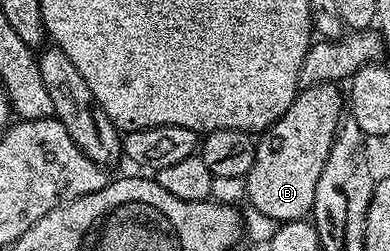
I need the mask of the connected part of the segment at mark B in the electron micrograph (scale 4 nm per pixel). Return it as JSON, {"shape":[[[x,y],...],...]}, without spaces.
{"shape":[[[336,82],[316,83],[314,87],[298,90],[295,101],[283,117],[279,117],[256,140],[255,165],[251,165],[247,176],[249,183],[249,204],[252,210],[277,220],[278,224],[293,219],[305,219],[312,212],[315,201],[315,185],[319,185],[319,173],[327,165],[327,153],[335,137],[335,129],[343,114],[343,91]]]}

